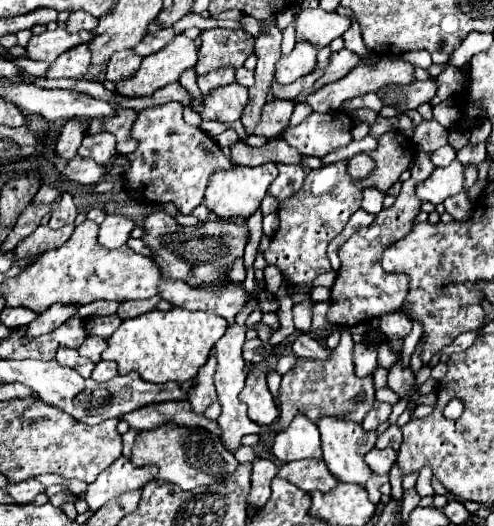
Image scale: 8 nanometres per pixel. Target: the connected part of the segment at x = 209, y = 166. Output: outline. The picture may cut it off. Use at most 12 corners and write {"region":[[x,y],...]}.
{"region":[[178,102],[132,126],[126,192],[190,214],[230,156]]}

